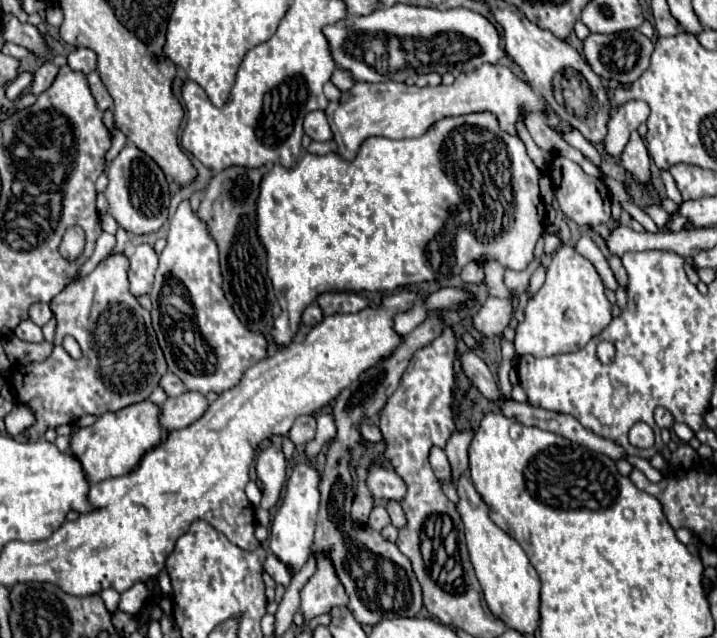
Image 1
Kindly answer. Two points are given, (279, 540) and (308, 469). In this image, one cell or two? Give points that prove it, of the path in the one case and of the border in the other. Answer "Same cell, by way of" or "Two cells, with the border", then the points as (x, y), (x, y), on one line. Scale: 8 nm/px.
Same cell, by way of (298, 531), (306, 506)

